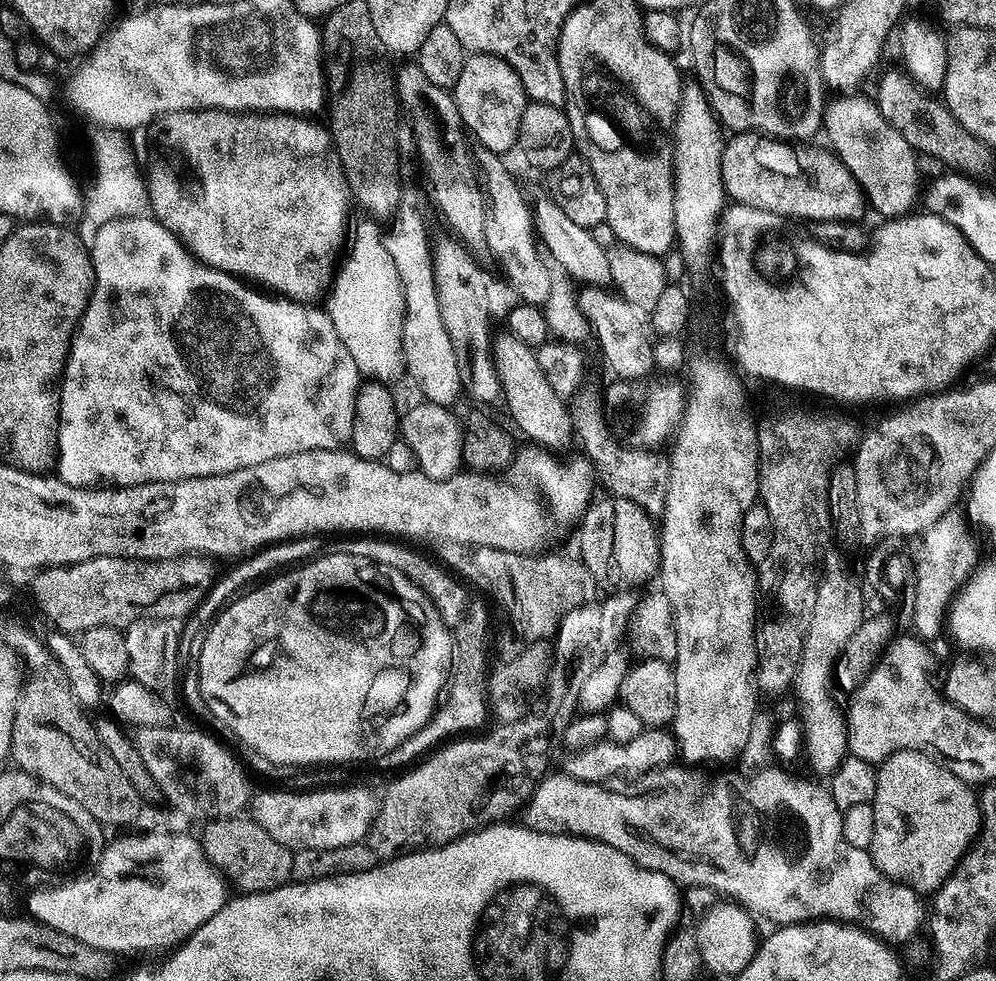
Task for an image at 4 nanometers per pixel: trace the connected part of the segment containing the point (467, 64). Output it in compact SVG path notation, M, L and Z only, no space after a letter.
M486 52L465 55L462 74L454 89L460 121L477 141L479 147L497 154L503 154L517 147L520 130L520 114L524 109L526 97L524 87L516 72L497 57Z

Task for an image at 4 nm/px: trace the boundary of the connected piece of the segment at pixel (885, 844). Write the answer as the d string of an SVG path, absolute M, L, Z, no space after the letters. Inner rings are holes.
M924 750L896 752L883 761L876 770L876 793L870 805L870 851L877 870L883 876L889 876L891 880L910 885L921 894L935 893L937 888L944 885L946 877L952 875L957 862L964 858L965 852L980 831L980 801L977 793L972 793L972 788L973 785L969 781Z

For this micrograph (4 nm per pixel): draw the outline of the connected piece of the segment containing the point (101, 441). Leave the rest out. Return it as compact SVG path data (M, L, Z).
M148 214L106 222L94 238L90 255L96 281L92 287L92 297L72 338L64 378L60 381L60 429L56 432L54 468L61 480L79 488L91 488L101 481L108 486L132 488L135 484L153 484L155 480L225 476L228 472L258 466L274 458L306 450L327 452L349 443L356 391L360 389L362 374L342 338L338 338L338 330L334 330L334 322L327 311L320 309L319 312L312 308L316 306L305 306L295 300L265 294L259 287L249 286L243 279L202 263L180 243L174 233Z

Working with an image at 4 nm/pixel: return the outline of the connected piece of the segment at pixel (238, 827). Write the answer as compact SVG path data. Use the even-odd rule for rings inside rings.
M251 818L213 819L204 826L204 833L199 833L198 836L200 849L203 850L205 858L216 867L217 872L237 893L269 892L275 888L281 888L292 880L293 849L282 846L274 838L270 838L270 834L266 834L266 830L262 830L255 820Z

